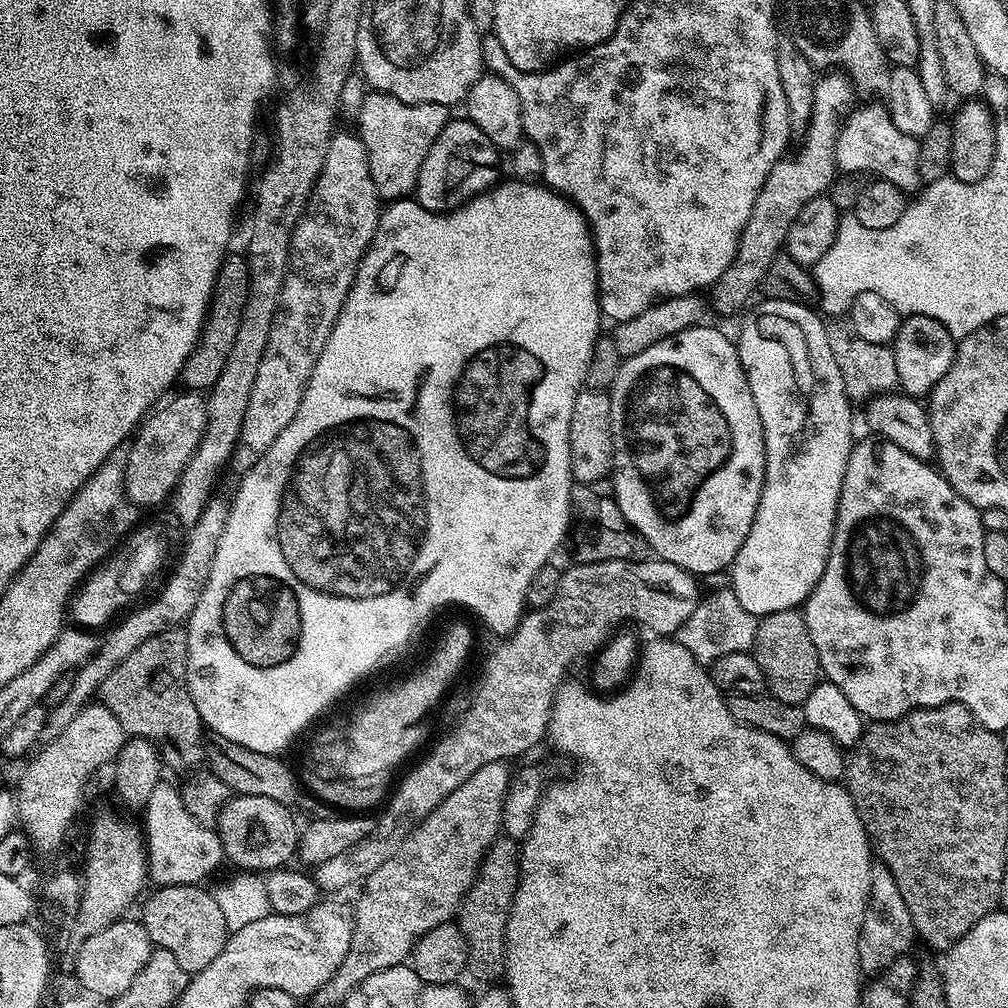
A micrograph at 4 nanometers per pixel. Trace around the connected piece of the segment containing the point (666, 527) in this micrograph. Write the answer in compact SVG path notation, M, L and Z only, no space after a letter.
M697 326L687 328L670 338L662 338L662 342L654 342L654 346L642 350L642 354L627 357L618 370L618 378L614 378L610 389L610 418L612 419L612 471L610 483L614 489L616 504L622 510L624 521L633 533L637 532L642 539L648 540L655 555L659 559L670 562L682 570L692 573L697 578L706 574L723 572L731 569L734 558L746 542L746 534L750 534L750 526L754 522L754 514L758 510L758 502L764 485L764 431L762 418L758 418L758 406L754 406L754 394L748 389L748 379L740 361L735 343L727 340L716 328Z

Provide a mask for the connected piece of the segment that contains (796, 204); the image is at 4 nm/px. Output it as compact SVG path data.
M828 70L817 79L812 113L802 132L804 137L796 149L793 147L781 156L770 174L766 174L766 182L762 182L762 190L758 190L758 198L754 198L754 210L750 210L750 218L746 218L734 262L710 289L711 311L713 308L724 316L732 316L758 292L766 278L766 270L770 270L770 262L781 255L787 245L790 226L794 226L794 218L798 218L802 206L825 195L832 187L832 181L838 175L836 139L840 133L842 115L853 107L852 92L854 85L843 71Z

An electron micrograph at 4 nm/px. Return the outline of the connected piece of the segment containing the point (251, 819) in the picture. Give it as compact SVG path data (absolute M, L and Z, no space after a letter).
M233 795L219 814L217 829L228 862L246 872L269 872L285 867L299 849L300 828L292 810L272 798Z

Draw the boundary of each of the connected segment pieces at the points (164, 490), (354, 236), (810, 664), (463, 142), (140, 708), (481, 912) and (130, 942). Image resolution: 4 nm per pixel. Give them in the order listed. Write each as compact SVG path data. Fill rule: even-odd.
M185 392L170 401L164 408L153 411L135 433L134 439L129 445L127 456L126 474L124 478L124 491L128 499L139 509L150 508L171 497L175 491L176 484L180 481L182 473L193 458L204 432L208 427L207 401L196 392Z
M343 130L335 133L326 154L326 162L323 163L322 174L308 200L308 208L292 235L292 249L288 251L288 273L282 286L280 308L276 312L274 326L270 330L270 342L266 342L262 362L258 362L258 378L254 378L254 390L250 390L250 402L246 406L246 418L242 422L240 443L234 452L234 464L236 462L240 470L251 468L253 462L270 446L270 442L274 442L274 438L278 438L278 434L282 434L282 430L290 426L294 414L298 414L298 406L304 397L310 374L322 354L322 346L326 346L334 330L334 322L338 322L338 314L350 294L362 258L372 245L381 211L382 201L370 172L369 154L364 141L355 133Z
M795 608L778 610L769 616L759 617L752 652L758 666L762 666L767 691L782 702L803 705L810 690L821 683L818 650L814 650L814 642L810 642L803 615Z
M449 119L422 162L415 200L431 212L451 212L454 208L462 207L481 192L496 187L501 179L500 156L501 153L490 142L490 138L486 138L486 134L482 134L482 130L478 130L471 120Z
M183 627L168 628L164 632L159 632L154 638L150 638L146 642L142 642L142 646L138 646L138 650L134 650L134 654L130 654L126 657L124 661L102 681L98 696L99 699L104 699L103 707L107 709L107 711L114 713L117 718L119 718L120 725L124 727L125 733L127 733L129 737L141 736L143 740L149 740L149 742L160 751L161 761L163 761L167 767L169 764L174 771L186 772L185 774L188 774L193 770L199 769L201 767L199 764L203 765L205 763L206 729L204 727L203 720L200 719L198 710L194 706L194 702L190 698L190 690L188 689L188 634Z
M501 835L484 855L484 861L480 864L480 871L476 873L476 881L470 886L470 890L464 893L464 901L460 904L458 923L462 938L468 943L468 966L467 971L472 972L476 980L488 980L484 982L496 982L504 975L504 931L508 915L514 902L516 887L520 881L520 844L511 840L506 835Z
M117 918L117 920L115 920L110 926L106 926L102 930L98 930L98 934L90 934L89 936L83 937L83 939L79 941L80 949L76 952L76 974L74 974L74 980L86 989L90 990L91 993L101 996L104 1000L109 1002L115 1000L118 994L122 994L127 988L129 988L130 985L132 985L132 983L134 983L135 976L140 973L142 966L146 966L146 958L150 958L150 954L152 953L152 949L154 947L150 934L146 934L143 923L141 923L139 919L128 919L129 918Z

